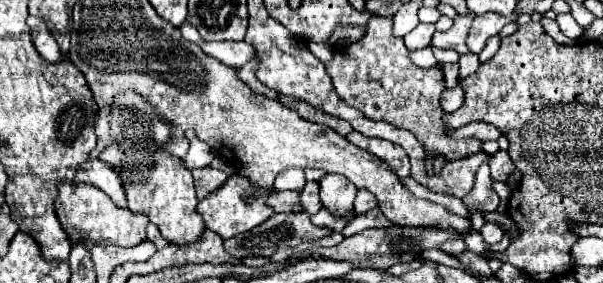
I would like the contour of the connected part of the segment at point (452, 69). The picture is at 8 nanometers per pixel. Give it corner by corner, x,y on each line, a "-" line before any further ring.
442,64
442,68
444,68
446,88
454,88
458,84
458,64

